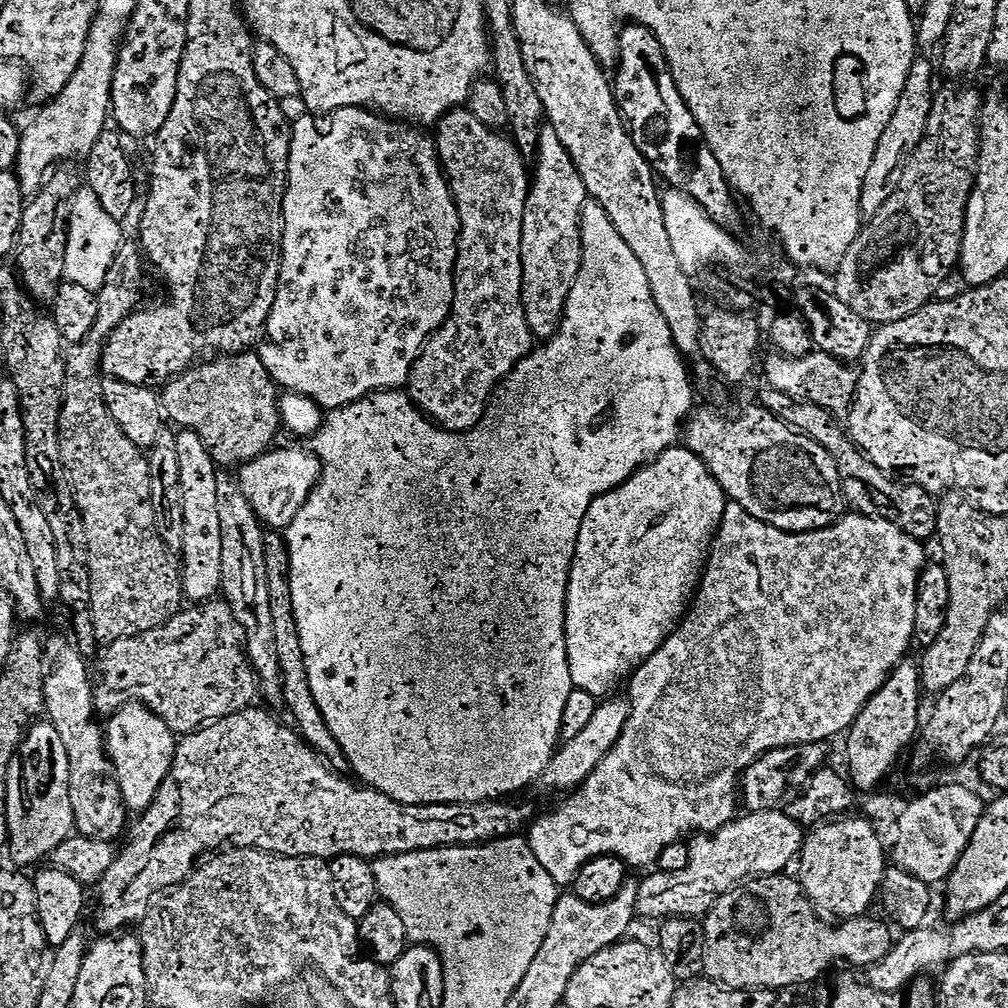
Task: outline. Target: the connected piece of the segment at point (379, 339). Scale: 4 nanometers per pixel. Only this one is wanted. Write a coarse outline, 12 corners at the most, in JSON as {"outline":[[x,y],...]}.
{"outline":[[290,132],[258,355],[321,410],[403,389],[452,309],[429,141]]}

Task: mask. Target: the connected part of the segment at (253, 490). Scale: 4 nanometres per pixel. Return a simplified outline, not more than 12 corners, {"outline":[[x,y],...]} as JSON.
{"outline":[[279,448],[243,465],[240,491],[283,529],[322,475],[310,450]]}

